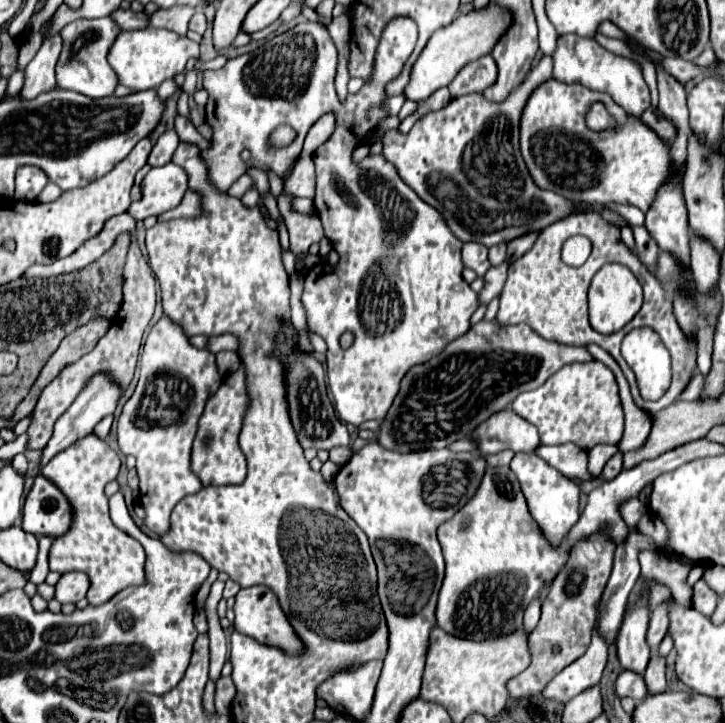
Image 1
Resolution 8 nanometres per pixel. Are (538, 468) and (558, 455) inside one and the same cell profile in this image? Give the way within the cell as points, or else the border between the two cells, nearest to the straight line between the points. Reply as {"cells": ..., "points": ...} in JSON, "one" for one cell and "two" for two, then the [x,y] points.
{"cells":"two","points":[[536,452],[536,455],[539,455],[554,469],[580,484]]}

